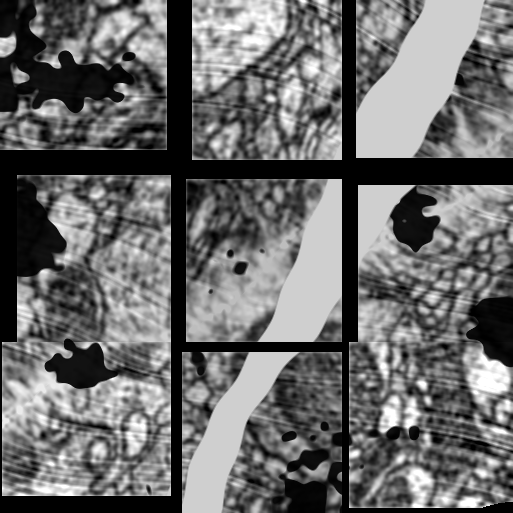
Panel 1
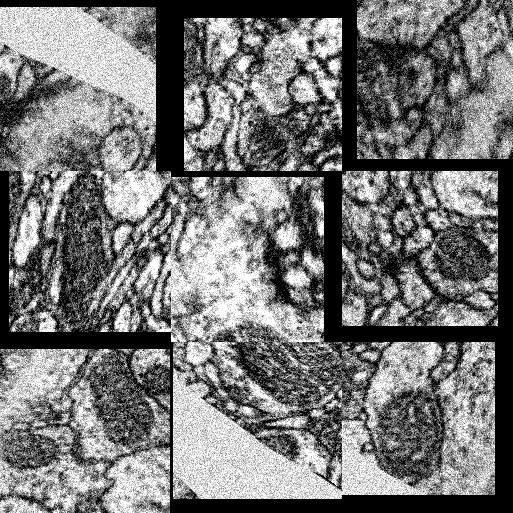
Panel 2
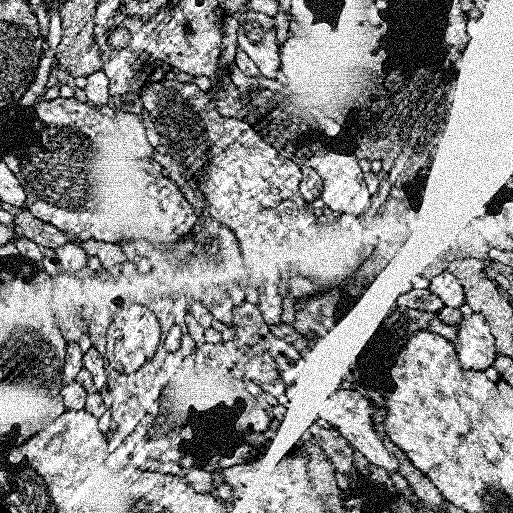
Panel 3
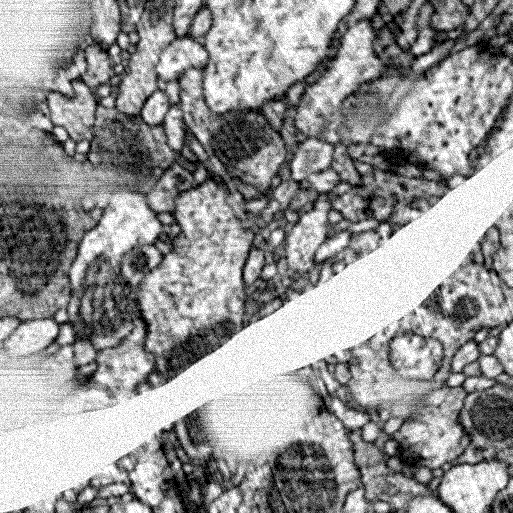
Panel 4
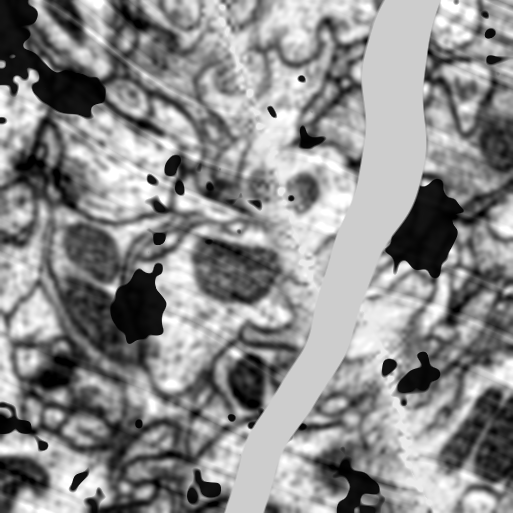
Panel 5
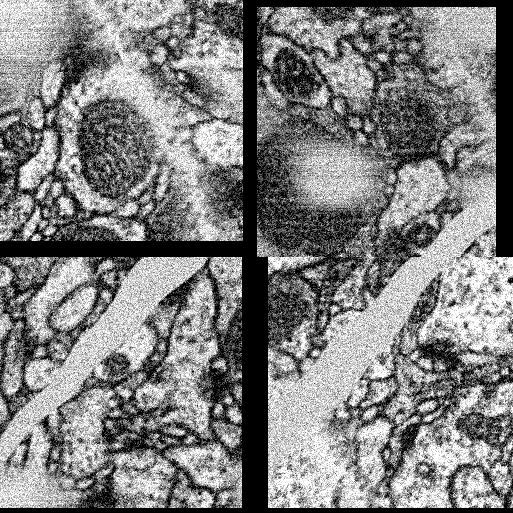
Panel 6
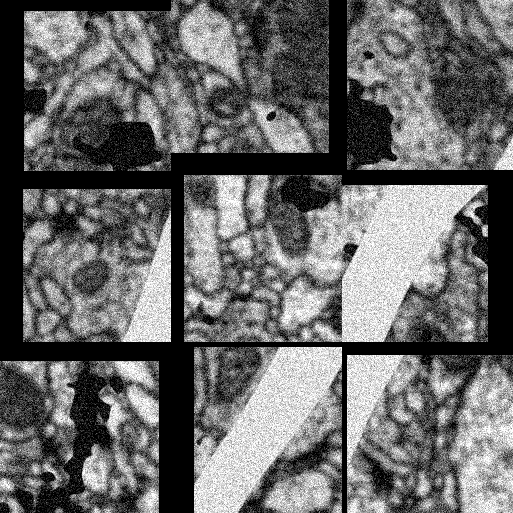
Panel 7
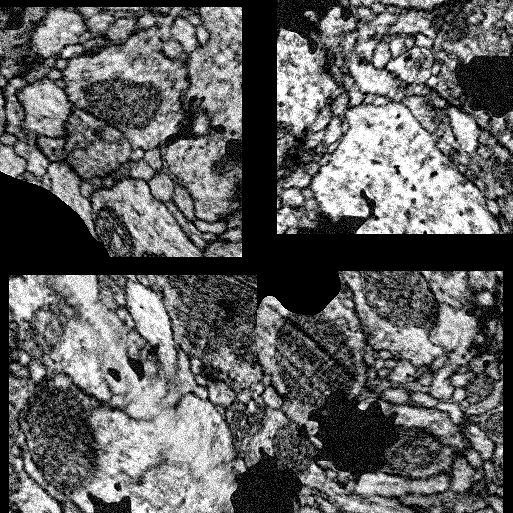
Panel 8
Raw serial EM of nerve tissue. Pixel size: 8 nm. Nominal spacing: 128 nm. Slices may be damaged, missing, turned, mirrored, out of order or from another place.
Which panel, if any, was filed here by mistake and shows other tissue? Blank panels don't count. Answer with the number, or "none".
5

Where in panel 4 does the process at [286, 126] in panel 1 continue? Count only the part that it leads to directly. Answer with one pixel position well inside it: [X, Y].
[318, 116]

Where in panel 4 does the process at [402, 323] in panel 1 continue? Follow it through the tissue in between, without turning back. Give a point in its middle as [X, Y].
[371, 432]

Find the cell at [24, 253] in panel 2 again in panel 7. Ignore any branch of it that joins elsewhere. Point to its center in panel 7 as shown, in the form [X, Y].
[30, 136]

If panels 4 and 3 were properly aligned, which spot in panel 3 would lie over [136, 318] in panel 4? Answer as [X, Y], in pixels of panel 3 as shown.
[268, 139]

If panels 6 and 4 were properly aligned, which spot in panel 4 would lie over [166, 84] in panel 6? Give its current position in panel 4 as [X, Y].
[373, 454]

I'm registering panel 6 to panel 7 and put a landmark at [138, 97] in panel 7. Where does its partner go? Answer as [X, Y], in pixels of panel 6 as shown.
[64, 109]

